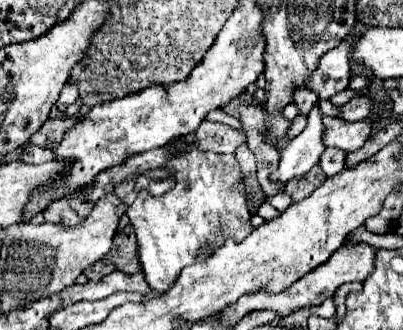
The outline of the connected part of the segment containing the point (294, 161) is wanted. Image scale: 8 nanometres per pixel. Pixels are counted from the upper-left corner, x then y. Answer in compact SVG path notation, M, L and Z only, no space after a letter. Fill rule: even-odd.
M314 106L308 114L308 126L304 132L300 132L282 152L280 152L280 164L270 174L270 182L278 182L284 190L284 186L296 178L306 174L314 164L318 164L320 154L324 152L322 144L322 122L320 122L320 108Z

